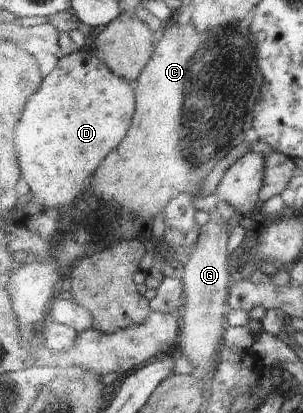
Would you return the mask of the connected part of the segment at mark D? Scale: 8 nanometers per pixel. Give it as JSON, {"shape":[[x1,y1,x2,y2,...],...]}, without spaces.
{"shape":[[77,50,61,57,56,68,44,79,44,84,29,99,29,108,17,126,17,154,21,156,23,176,37,200,45,206,73,204,105,158,127,138,135,116,135,85,115,74,101,53]]}

